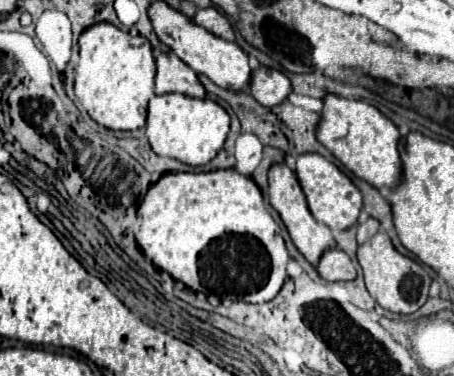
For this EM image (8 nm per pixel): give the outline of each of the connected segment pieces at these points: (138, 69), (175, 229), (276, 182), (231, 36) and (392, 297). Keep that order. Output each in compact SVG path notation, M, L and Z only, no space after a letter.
M99 22L81 34L79 48L75 94L91 120L109 130L141 128L155 84L155 60L149 40L143 36L129 36L113 24Z
M215 170L215 172L205 172L205 174L191 174L191 172L169 172L165 174L157 184L153 184L139 208L139 228L137 228L137 236L139 236L139 244L143 248L143 254L163 272L171 274L175 280L183 282L187 288L195 290L195 292L203 292L207 296L219 296L219 298L231 298L231 300L243 300L243 302L253 302L253 304L261 304L261 302L269 302L277 296L277 292L281 290L285 278L287 278L287 262L289 262L289 252L285 248L281 230L277 226L277 222L273 220L273 216L267 212L265 202L263 202L263 194L257 188L257 184L249 178L239 174L237 170Z
M273 164L271 170L269 170L269 202L271 202L271 206L279 212L279 216L281 216L281 220L283 220L283 224L285 224L285 228L287 228L287 232L289 232L293 244L297 246L297 250L299 250L313 266L317 266L317 262L319 262L319 258L323 256L323 252L327 252L329 248L335 246L335 238L333 238L333 232L331 232L327 226L319 224L319 222L313 218L313 214L309 212L307 200L305 200L305 194L303 194L303 190L301 190L299 182L297 182L297 176L295 176L293 170L287 168L287 164Z
M215 6L209 8L203 8L203 10L197 10L193 22L197 26L203 26L205 30L209 30L211 34L223 38L223 40L229 40L229 42L235 41L235 31L230 20Z
M379 230L377 236L373 236L371 240L367 240L365 244L359 246L357 260L363 268L369 294L385 310L395 312L395 314L413 314L427 302L429 284L431 284L429 272L413 258L397 252L397 248L393 246L393 242L385 230Z

